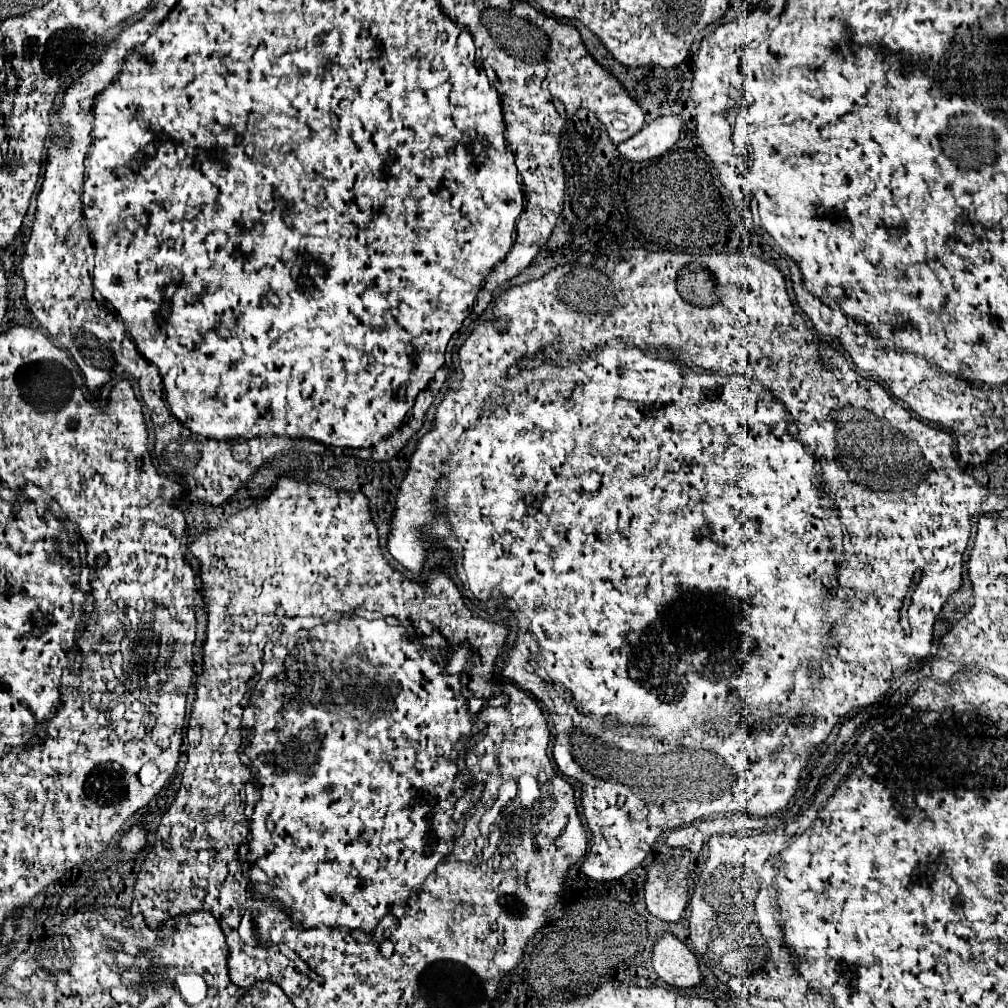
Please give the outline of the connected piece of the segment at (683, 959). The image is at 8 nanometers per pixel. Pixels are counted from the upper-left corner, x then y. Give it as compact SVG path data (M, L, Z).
M663 934L653 946L653 968L673 988L693 988L705 978L695 954L671 934Z

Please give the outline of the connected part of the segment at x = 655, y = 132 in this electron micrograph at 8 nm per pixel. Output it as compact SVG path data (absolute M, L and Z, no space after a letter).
M661 116L641 128L627 142L619 144L619 152L627 160L649 160L665 154L679 140L683 130L683 116Z

